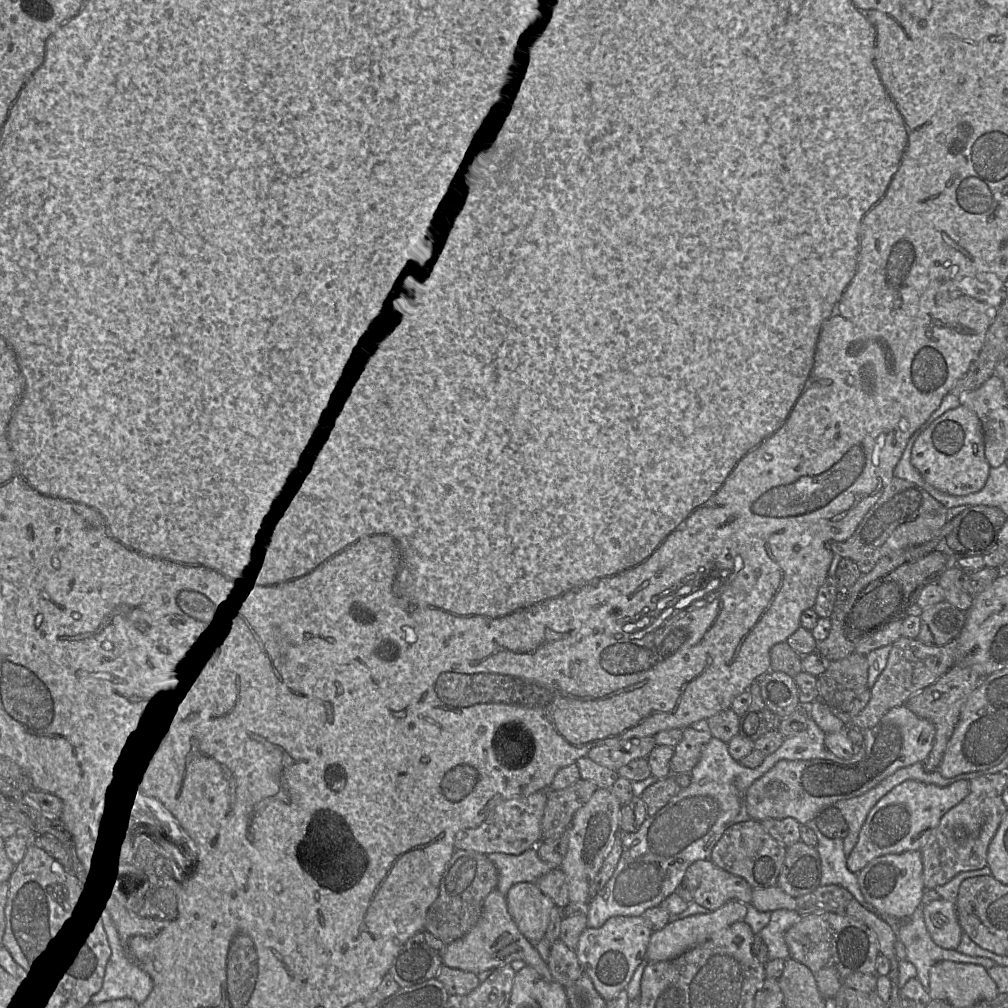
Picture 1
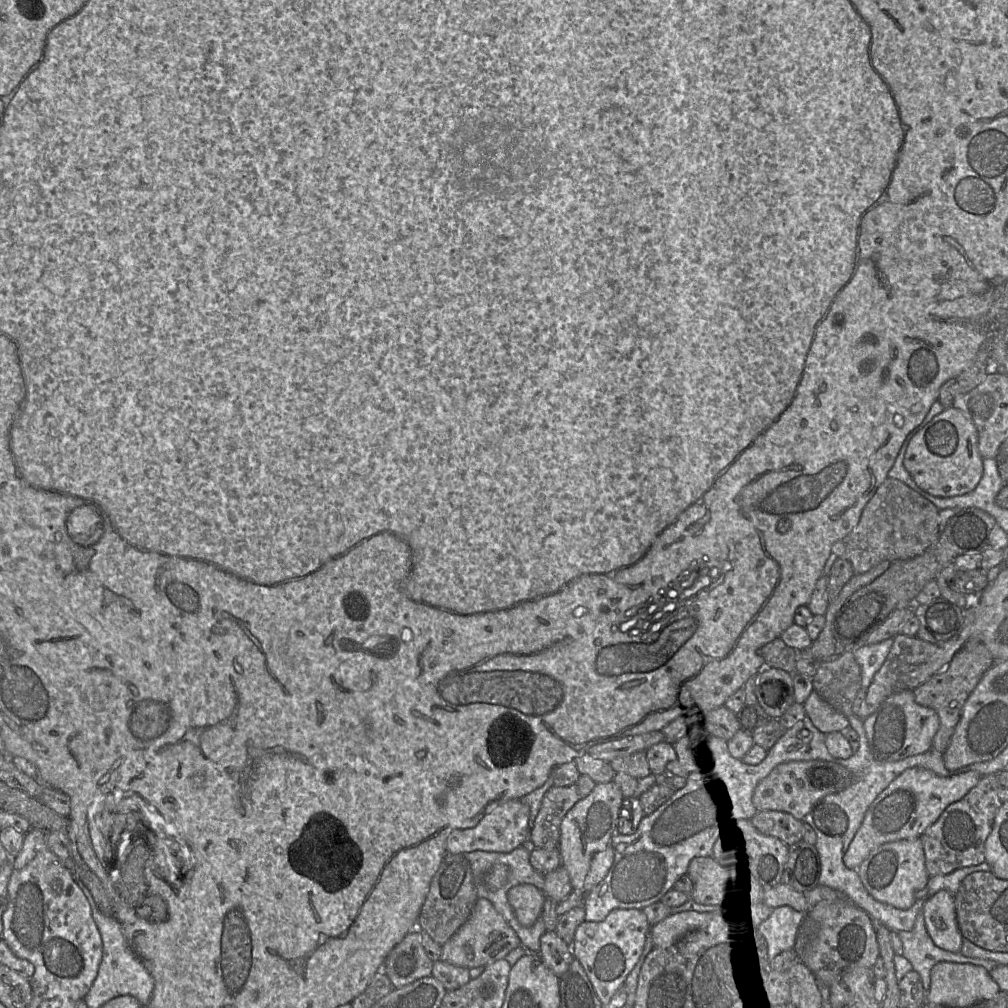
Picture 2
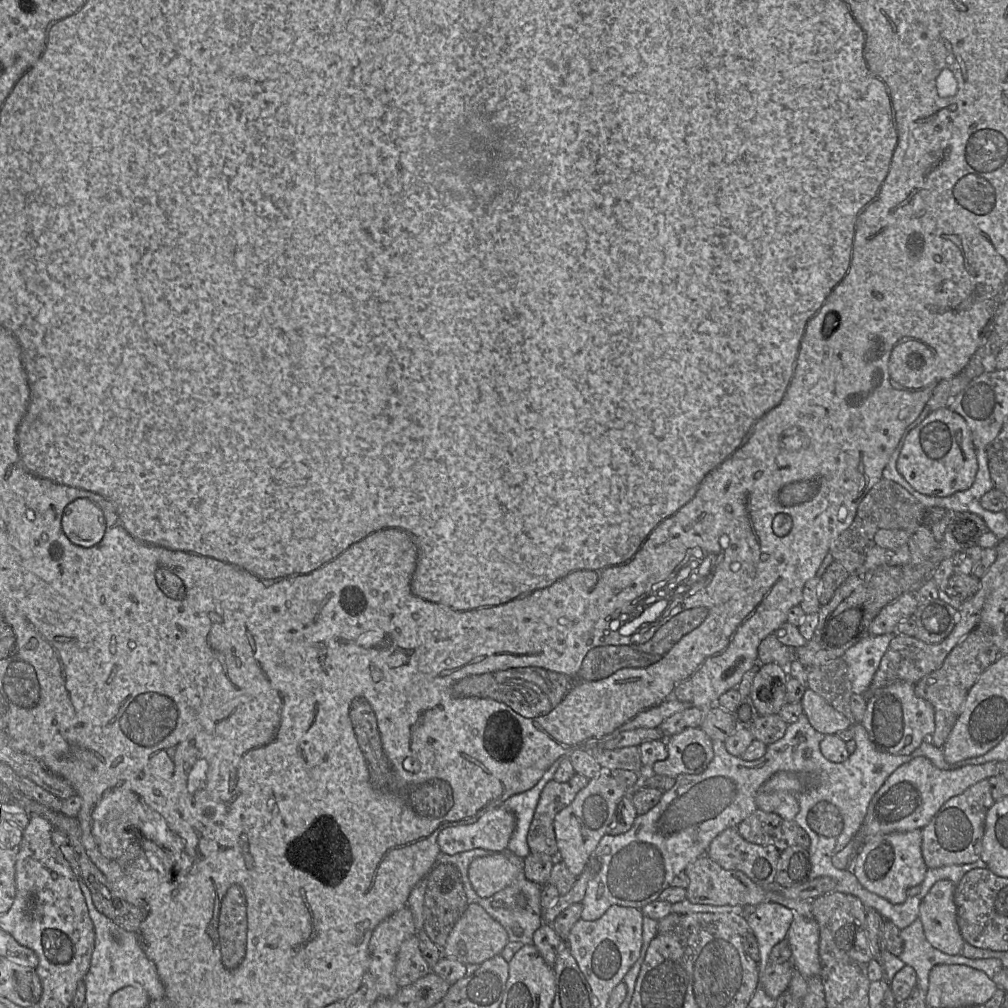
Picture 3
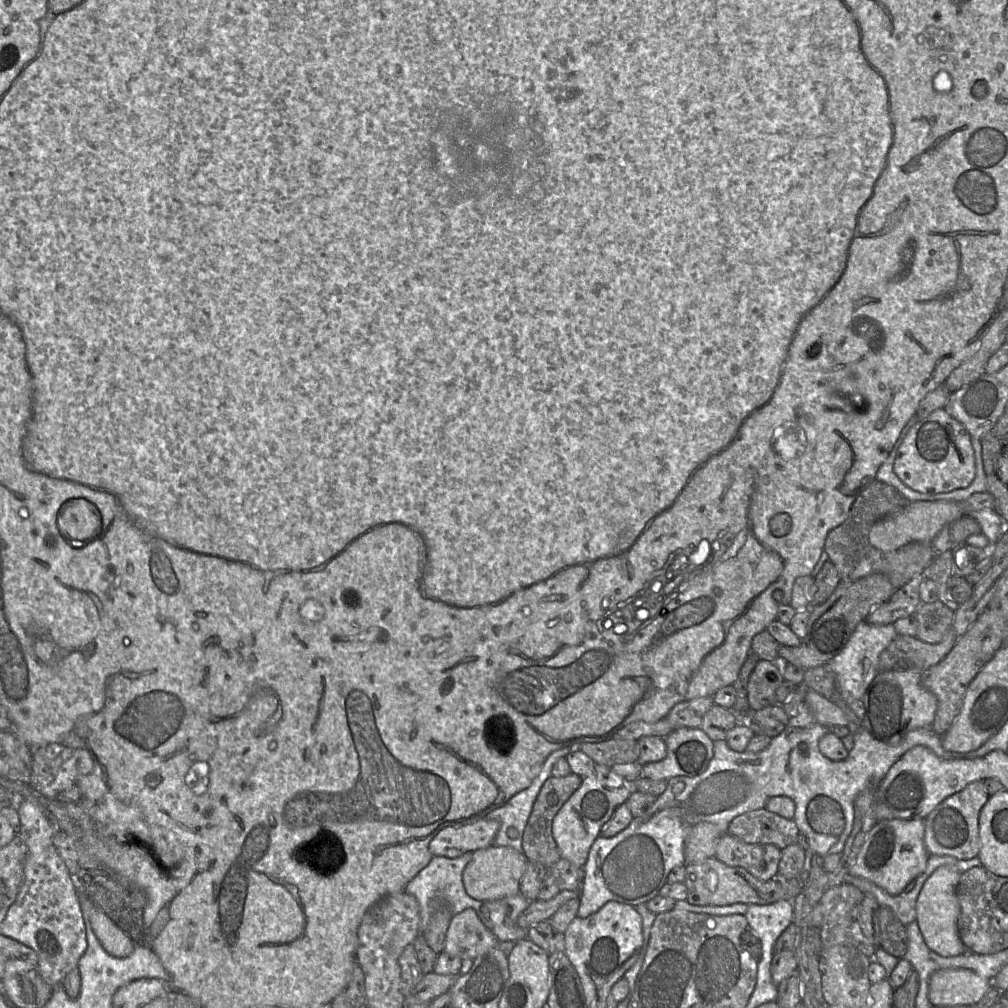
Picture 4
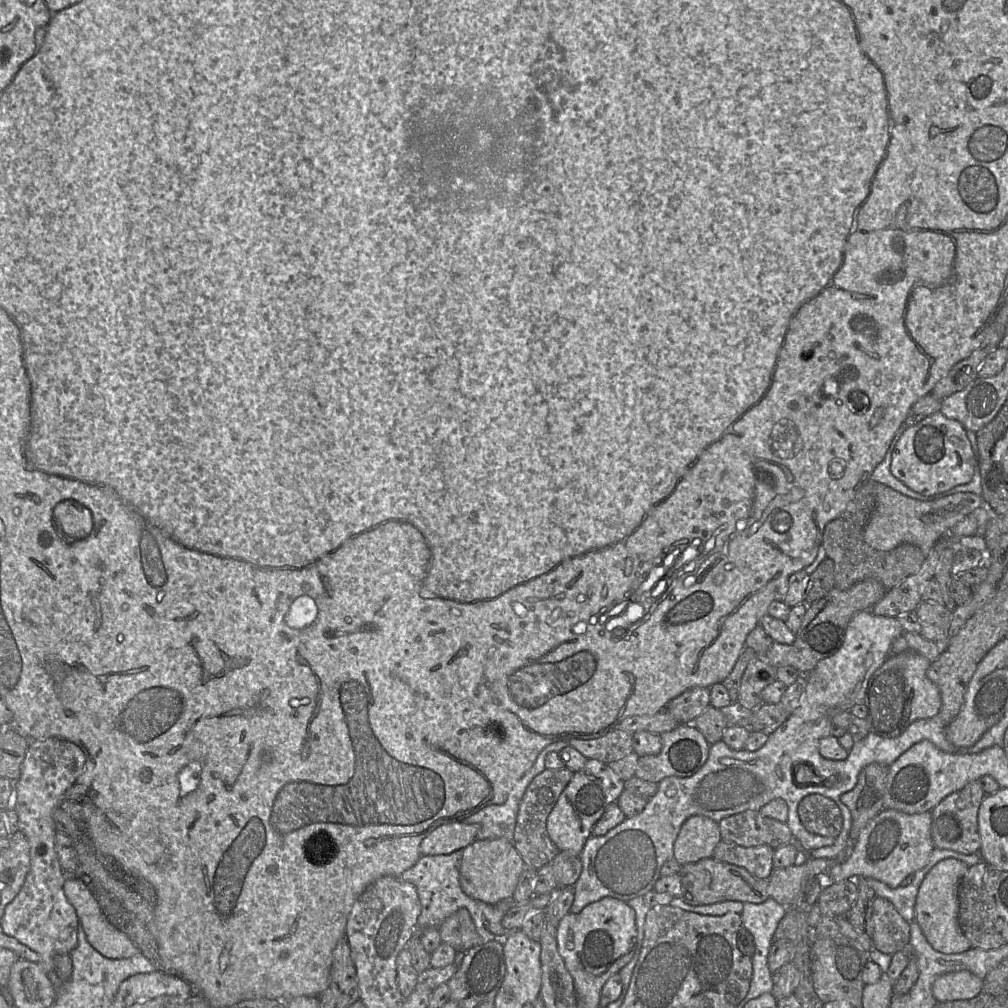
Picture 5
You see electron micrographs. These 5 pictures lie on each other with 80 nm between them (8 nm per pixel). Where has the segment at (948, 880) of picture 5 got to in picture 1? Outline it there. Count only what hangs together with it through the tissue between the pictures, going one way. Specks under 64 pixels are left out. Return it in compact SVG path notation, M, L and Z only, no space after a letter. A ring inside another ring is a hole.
M939 899L923 905L924 920L934 943L947 950L956 950L961 942L962 928L955 905Z

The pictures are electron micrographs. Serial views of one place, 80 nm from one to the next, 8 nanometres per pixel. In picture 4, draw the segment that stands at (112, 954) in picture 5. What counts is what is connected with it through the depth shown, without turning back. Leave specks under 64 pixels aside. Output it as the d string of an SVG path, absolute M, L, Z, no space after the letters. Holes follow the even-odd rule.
M95 905L89 919L95 936L108 954L125 958L133 952L135 943L131 938Z

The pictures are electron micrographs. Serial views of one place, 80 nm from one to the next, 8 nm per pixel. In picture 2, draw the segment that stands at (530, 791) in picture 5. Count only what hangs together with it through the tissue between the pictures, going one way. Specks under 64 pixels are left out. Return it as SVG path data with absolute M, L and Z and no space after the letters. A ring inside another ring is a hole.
M580 774L572 785L553 785L546 791L529 833L529 839L535 848L558 847L563 818L575 803L592 792L595 785L589 776Z

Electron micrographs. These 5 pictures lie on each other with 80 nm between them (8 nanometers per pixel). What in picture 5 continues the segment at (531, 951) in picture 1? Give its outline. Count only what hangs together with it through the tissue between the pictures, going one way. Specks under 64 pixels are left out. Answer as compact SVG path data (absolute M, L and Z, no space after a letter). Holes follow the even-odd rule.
M460 908L450 915L439 927L442 942L453 947L457 952L484 944L476 930L473 919L466 908Z

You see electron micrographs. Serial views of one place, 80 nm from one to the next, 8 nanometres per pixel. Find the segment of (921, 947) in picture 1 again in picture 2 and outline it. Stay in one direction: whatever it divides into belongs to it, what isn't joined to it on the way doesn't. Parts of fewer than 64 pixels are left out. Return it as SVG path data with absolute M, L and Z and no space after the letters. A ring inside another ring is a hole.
M919 912L915 924L910 931L898 933L903 944L903 957L907 959L919 976L923 989L928 993L930 989L930 974L932 968L940 962L951 962L958 964L972 964L992 971L999 964L992 960L969 958L958 953L942 950L937 947L930 938L923 916Z

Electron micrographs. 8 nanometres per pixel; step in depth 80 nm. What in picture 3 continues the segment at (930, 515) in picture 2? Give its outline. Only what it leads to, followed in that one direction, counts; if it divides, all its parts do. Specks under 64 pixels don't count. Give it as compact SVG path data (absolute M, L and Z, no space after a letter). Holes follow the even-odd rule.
M882 478L859 503L851 525L830 543L829 552L835 561L844 566L849 575L859 575L882 565L918 564L930 555L938 544L930 526L924 522L925 512L926 508L901 485ZM879 529L904 529L909 533L909 539L897 548L882 548L874 541L874 535Z

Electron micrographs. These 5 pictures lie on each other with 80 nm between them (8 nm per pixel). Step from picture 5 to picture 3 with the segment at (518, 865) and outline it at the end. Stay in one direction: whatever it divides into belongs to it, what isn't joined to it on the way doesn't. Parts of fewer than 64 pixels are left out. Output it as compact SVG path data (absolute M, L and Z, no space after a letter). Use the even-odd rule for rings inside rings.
M496 852L475 858L468 868L468 877L475 892L486 898L512 884L521 872L505 853Z

